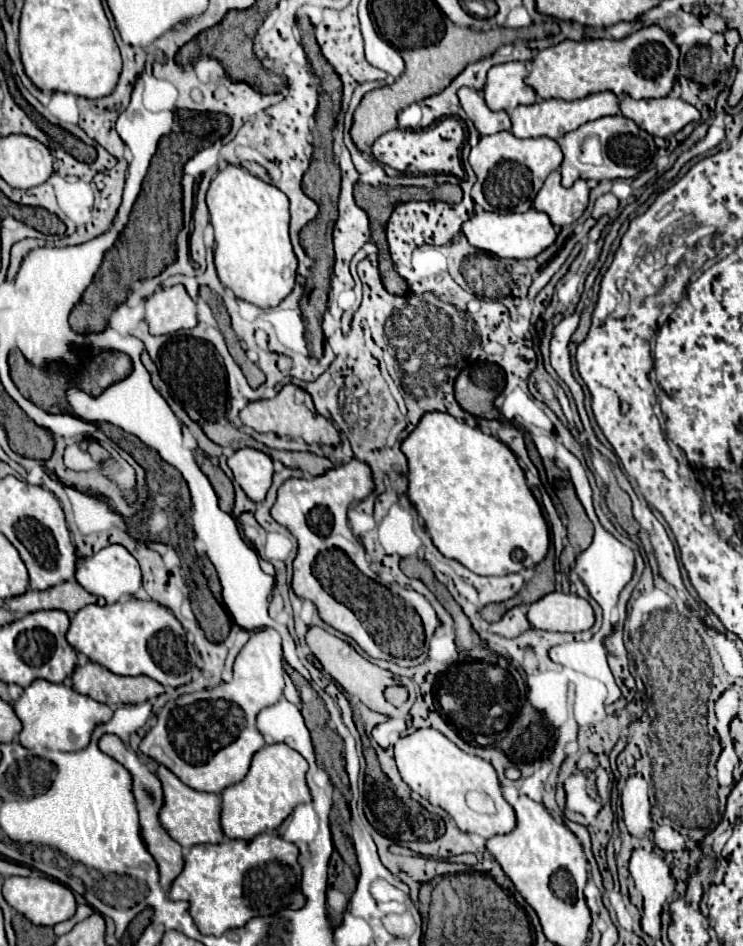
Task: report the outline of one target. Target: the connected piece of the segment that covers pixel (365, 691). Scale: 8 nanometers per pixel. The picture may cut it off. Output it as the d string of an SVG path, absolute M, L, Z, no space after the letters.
M311 626L309 632L307 632L307 646L311 648L311 652L317 656L317 660L321 662L323 670L335 680L339 682L339 686L347 692L347 694L353 694L357 696L367 708L375 710L375 712L387 712L387 700L383 696L385 688L387 686L393 686L395 684L395 676L375 664L371 664L369 660L365 660L361 654L355 652L355 648L351 648L345 640L325 632L323 628L317 628L317 626Z

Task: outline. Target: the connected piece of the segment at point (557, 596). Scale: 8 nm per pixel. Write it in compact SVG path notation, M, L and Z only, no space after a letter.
M551 592L533 602L527 618L533 628L549 632L583 632L595 622L593 608L577 594Z

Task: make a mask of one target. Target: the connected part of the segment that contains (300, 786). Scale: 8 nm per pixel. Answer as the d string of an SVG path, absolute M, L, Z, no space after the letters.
M267 744L261 748L261 752L255 752L247 776L241 782L225 788L221 794L221 828L225 836L235 840L251 840L261 832L275 832L297 804L311 802L305 780L307 768L307 760L287 744Z

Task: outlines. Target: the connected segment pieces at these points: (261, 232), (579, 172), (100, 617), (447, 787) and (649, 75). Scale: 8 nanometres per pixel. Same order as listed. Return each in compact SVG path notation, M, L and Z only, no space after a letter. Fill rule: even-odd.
M227 166L211 180L207 190L207 206L211 224L215 228L215 268L221 284L231 288L237 298L247 300L259 308L277 306L291 292L297 272L297 256L291 248L289 236L290 211L287 196L279 188L251 176L245 168Z
M615 114L615 116L605 116L601 120L593 120L589 124L583 124L581 128L573 130L573 132L567 132L561 140L559 140L559 146L563 150L563 164L561 164L561 184L565 188L571 188L573 182L577 178L583 178L583 180L617 180L617 178L635 178L637 174L641 174L653 160L657 148L655 148L655 142L653 142L653 136L647 134L645 130L641 130L633 120L625 118L623 114ZM587 136L599 136L601 144L605 146L603 148L603 164L601 166L593 166L593 164L583 164L579 160L579 154L581 154L581 146L585 142Z
M123 598L115 604L85 606L71 618L67 642L77 652L109 668L113 674L145 674L171 688L187 684L195 672L195 666L189 662L185 630L181 622L157 602Z
M421 728L399 738L395 742L395 762L403 782L433 806L441 806L455 820L461 832L491 838L515 828L515 812L501 796L495 768L487 760L459 750L441 732Z
M647 26L623 40L581 40L581 42L563 40L561 44L553 48L545 48L531 62L533 68L529 76L525 78L525 84L531 86L535 94L543 100L549 100L549 98L577 100L597 92L615 92L617 96L629 94L631 98L637 98L637 100L665 98L671 92L673 82L677 78L677 60L679 60L679 48L673 42L673 38L667 32L663 32L659 26Z

